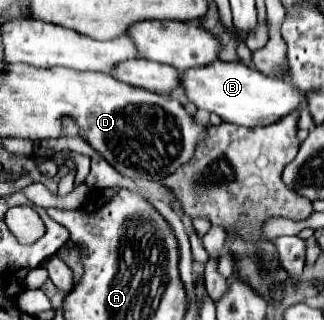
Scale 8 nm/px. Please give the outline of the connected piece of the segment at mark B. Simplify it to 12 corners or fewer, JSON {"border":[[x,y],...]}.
{"border":[[240,61],[182,73],[198,109],[244,127],[308,105],[294,85]]}

